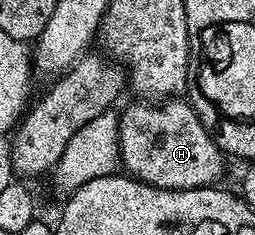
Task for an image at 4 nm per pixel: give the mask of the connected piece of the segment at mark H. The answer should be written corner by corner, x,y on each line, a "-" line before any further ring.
137,100
134,103
134,106
120,111
117,123
117,152
126,175
149,186
158,186
160,190
194,190
200,186
220,183
227,161
226,155
217,147
213,135
199,120
188,101
161,100
154,104
149,100

